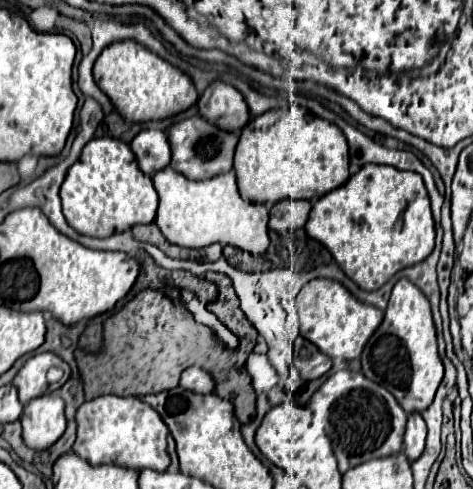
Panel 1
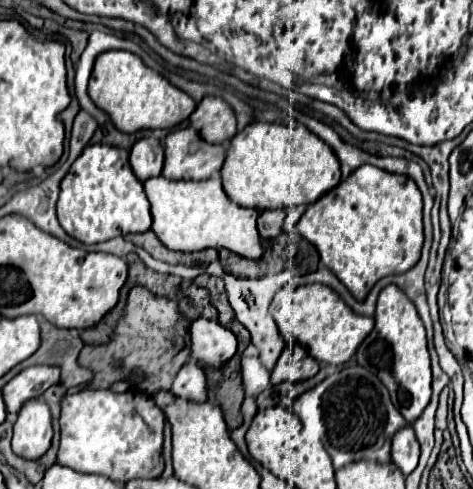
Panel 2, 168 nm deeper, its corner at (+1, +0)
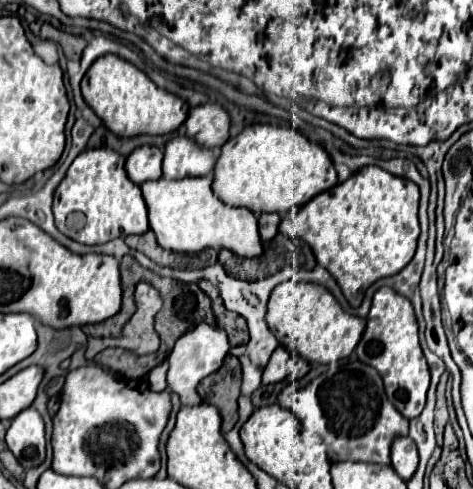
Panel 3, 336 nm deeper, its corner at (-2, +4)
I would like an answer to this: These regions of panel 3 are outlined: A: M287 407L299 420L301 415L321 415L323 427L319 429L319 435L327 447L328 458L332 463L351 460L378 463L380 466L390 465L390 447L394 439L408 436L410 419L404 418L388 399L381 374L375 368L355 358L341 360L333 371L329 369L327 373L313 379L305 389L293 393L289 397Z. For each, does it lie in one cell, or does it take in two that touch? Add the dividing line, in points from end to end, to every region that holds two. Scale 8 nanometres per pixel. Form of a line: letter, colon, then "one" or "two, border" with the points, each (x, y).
A: one

